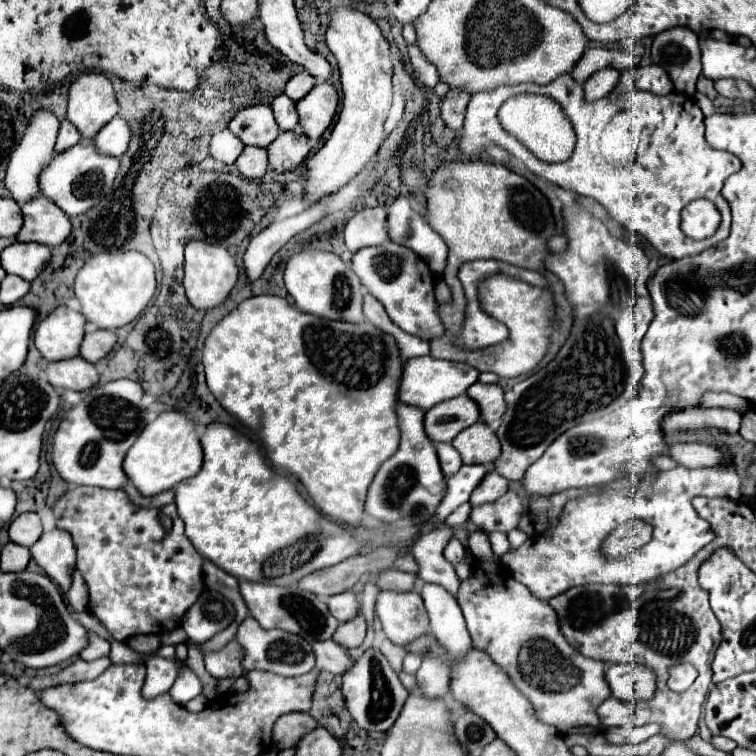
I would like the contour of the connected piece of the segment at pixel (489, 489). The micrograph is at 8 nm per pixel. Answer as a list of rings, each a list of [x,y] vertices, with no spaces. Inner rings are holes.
[[[488,466],[486,476],[482,478],[482,482],[476,486],[476,490],[470,496],[470,504],[480,506],[486,502],[494,502],[502,494],[506,494],[506,490],[508,490],[508,480],[502,474],[498,474],[494,466]]]

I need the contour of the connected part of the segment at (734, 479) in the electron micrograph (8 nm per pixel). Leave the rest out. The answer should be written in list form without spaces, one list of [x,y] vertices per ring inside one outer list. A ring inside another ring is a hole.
[[[734,464],[700,470],[678,466],[669,471],[659,471],[655,477],[646,476],[642,480],[624,478],[622,488],[618,488],[618,480],[604,484],[604,488],[606,492],[602,494],[590,494],[586,498],[578,498],[578,502],[570,502],[570,506],[566,506],[566,514],[562,514],[562,526],[558,526],[550,538],[526,540],[518,550],[510,550],[500,558],[510,574],[528,586],[536,598],[550,600],[556,594],[584,584],[646,584],[652,578],[666,574],[668,570],[676,570],[702,546],[714,540],[710,524],[702,522],[702,518],[692,508],[692,498],[740,498],[740,478]],[[632,516],[644,518],[654,526],[652,540],[642,550],[636,550],[626,558],[604,560],[598,552],[602,540]]]

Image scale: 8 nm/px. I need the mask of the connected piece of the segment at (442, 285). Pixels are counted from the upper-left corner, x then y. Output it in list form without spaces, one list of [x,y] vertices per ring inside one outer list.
[[[440,279],[435,285],[435,298],[439,304],[446,303],[451,299],[451,292],[443,279]]]

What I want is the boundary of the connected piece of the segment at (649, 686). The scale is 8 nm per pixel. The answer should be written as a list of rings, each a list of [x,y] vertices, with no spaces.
[[[612,664],[606,670],[606,682],[612,696],[628,704],[636,704],[638,700],[646,700],[654,694],[654,674],[644,666]]]

